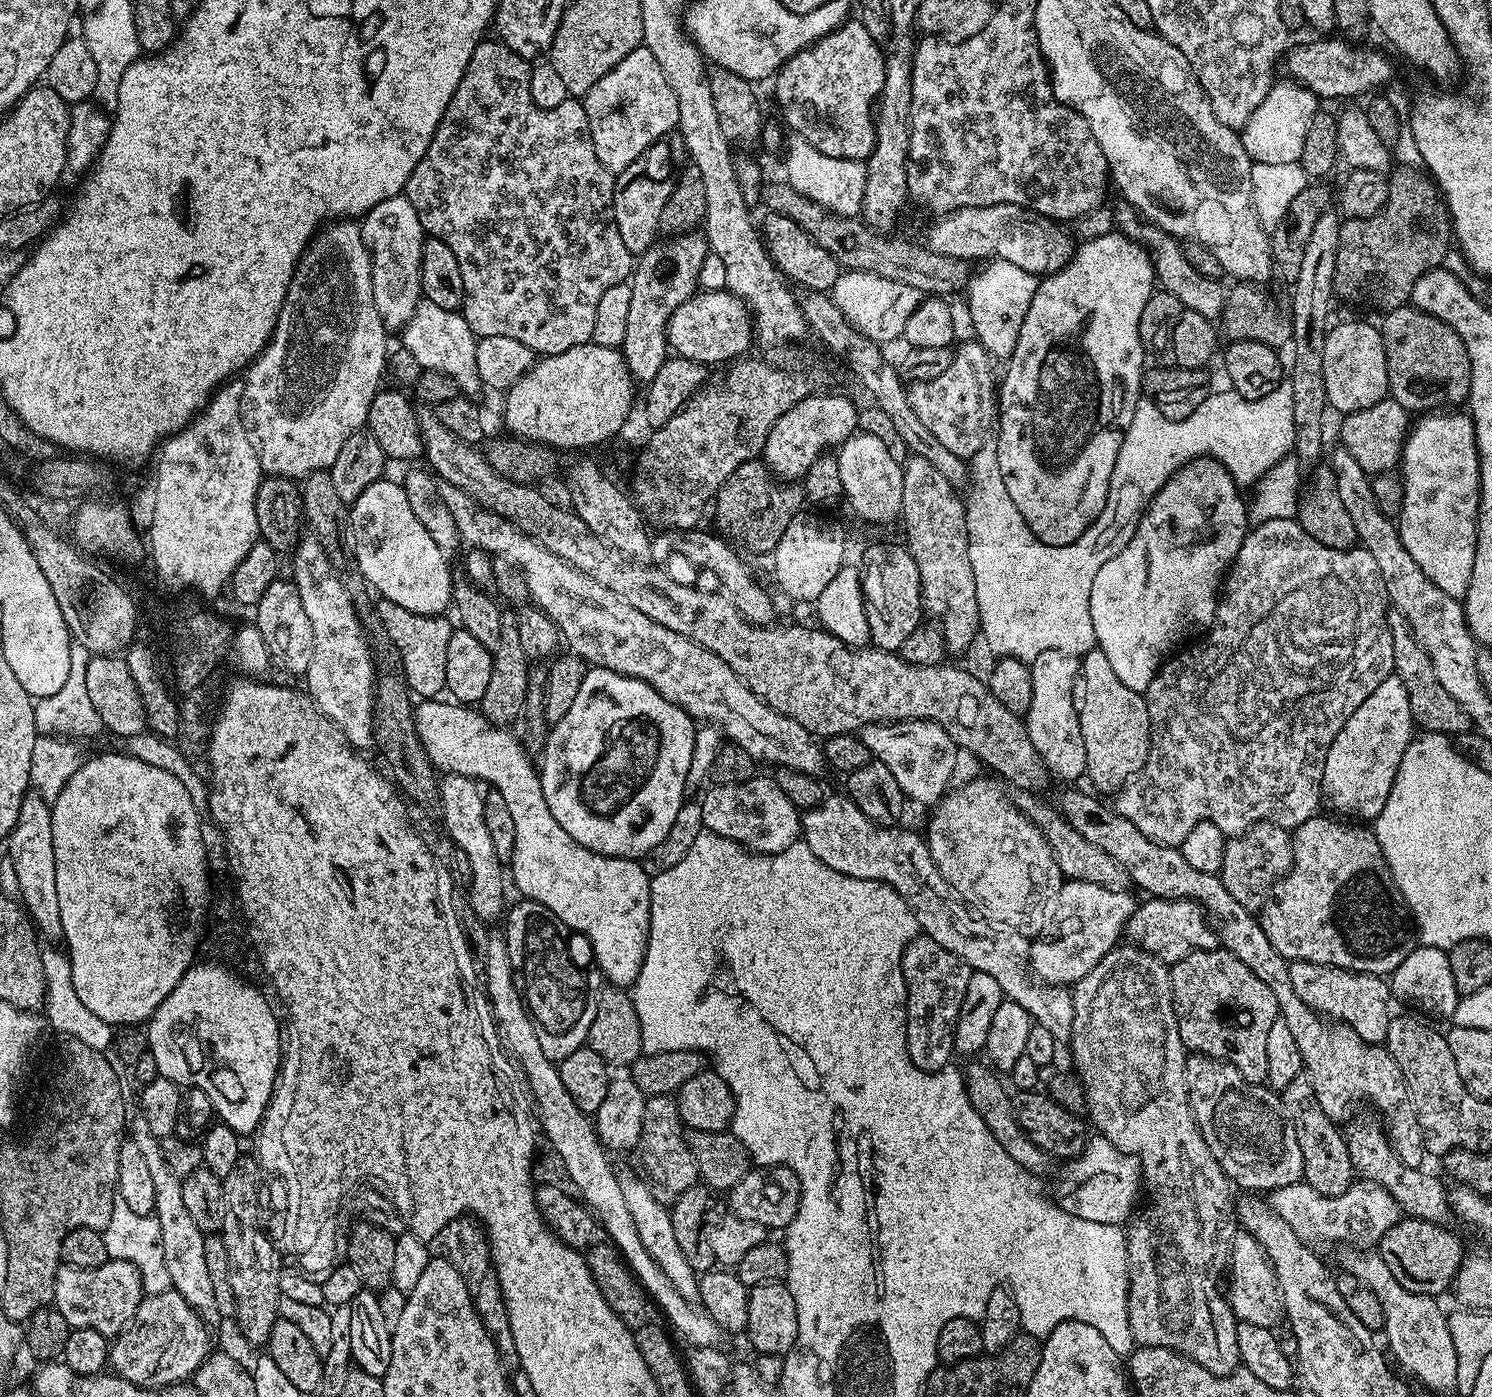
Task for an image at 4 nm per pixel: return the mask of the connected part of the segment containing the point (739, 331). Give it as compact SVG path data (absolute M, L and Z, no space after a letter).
M700 290L691 296L688 301L671 313L672 321L668 324L666 340L673 344L675 351L686 359L718 363L743 357L748 347L754 344L754 337L748 333L748 320L744 320L744 308L740 308L740 300L732 300L734 294L727 290Z

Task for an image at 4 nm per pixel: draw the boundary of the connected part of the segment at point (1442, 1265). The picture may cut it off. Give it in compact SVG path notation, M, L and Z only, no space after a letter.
M1401 1218L1392 1224L1380 1236L1378 1255L1390 1266L1390 1274L1406 1290L1423 1296L1439 1297L1439 1292L1449 1291L1462 1263L1460 1240L1452 1232L1447 1232L1445 1225L1431 1220Z

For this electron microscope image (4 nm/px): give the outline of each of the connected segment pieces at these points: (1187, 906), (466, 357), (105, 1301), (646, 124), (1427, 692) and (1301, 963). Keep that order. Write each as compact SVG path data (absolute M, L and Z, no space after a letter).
M1146 899L1141 908L1131 909L1126 920L1126 936L1129 936L1149 957L1171 966L1186 958L1191 952L1212 950L1217 947L1217 936L1208 925L1200 905L1189 899L1163 900Z
M427 302L421 303L415 309L415 315L403 329L402 335L404 335L404 344L408 347L408 352L413 357L408 356L416 364L417 362L420 363L421 365L419 367L421 369L438 371L442 375L447 376L461 393L464 393L468 388L475 388L477 392L481 391L481 388L476 384L477 380L472 380L472 372L479 374L478 362L472 364L472 345L476 343L478 338L470 330L470 326L466 323L460 312L442 310L442 306L434 306Z
M109 1259L101 1262L96 1268L82 1268L82 1274L74 1278L74 1294L54 1294L54 1307L60 1312L61 1317L67 1320L69 1329L93 1328L109 1338L115 1337L124 1331L136 1319L136 1311L146 1296L144 1291L145 1278L137 1265L128 1260Z
M641 46L626 54L605 76L598 78L588 93L582 98L586 118L589 119L590 134L593 136L594 150L602 162L614 174L619 174L641 156L651 144L667 137L668 131L679 125L680 104L676 100L674 90L667 82L668 74L663 63L656 61L651 47Z
M1389 611L1388 626L1399 633L1394 637L1394 662L1396 663L1394 670L1400 677L1402 686L1406 686L1413 721L1419 727L1421 724L1421 729L1445 733L1452 738L1459 737L1462 732L1473 731L1474 725L1470 714L1446 692L1446 686L1442 686L1432 665L1432 659L1428 657L1428 651L1416 639L1412 627L1408 625L1407 618L1401 612Z
M1296 960L1292 965L1289 963L1286 968L1288 980L1292 983L1297 998L1312 1008L1329 1008L1332 1012L1342 1014L1347 1025L1356 1030L1360 1039L1369 1045L1379 1045L1387 1041L1390 1019L1389 985L1376 974L1361 974L1309 960Z

